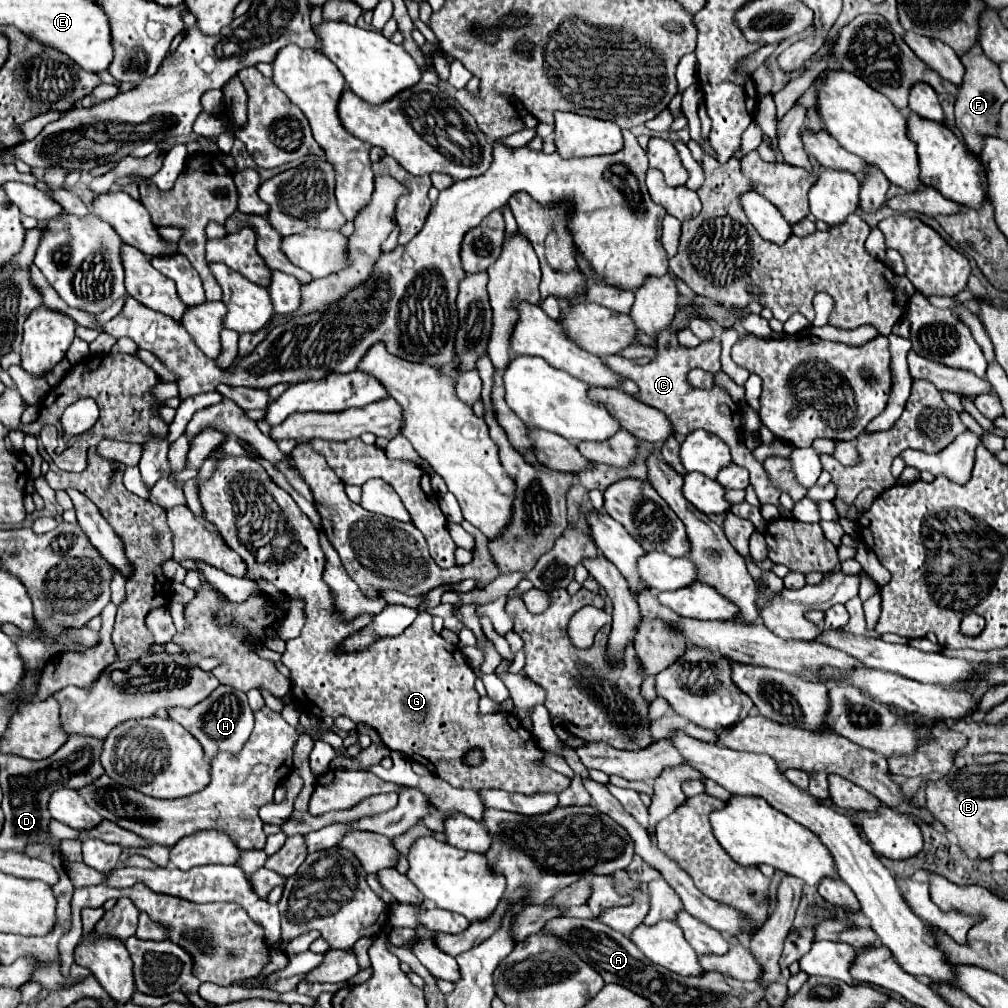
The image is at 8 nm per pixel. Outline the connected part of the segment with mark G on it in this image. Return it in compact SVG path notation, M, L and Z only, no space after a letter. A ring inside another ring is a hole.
M219 458L213 476L199 484L199 500L203 506L203 516L221 532L225 542L243 558L247 566L245 574L247 580L263 578L275 584L275 588L281 594L291 598L301 598L305 602L307 622L301 634L295 640L289 640L289 646L281 658L281 662L291 672L293 696L297 700L297 706L305 714L313 714L315 718L347 716L355 724L369 726L381 736L383 744L389 750L403 752L403 756L423 764L425 768L429 768L431 774L447 780L455 788L471 788L471 790L499 788L505 792L519 792L519 794L531 794L531 792L559 794L569 786L571 780L567 776L539 764L543 760L543 752L539 750L531 732L527 732L521 726L515 714L497 712L495 718L479 716L477 712L479 694L475 690L475 674L467 664L463 652L457 646L445 642L439 634L435 634L433 618L427 612L421 612L417 620L399 636L379 638L367 650L361 652L349 652L349 654L337 652L337 646L349 636L359 634L367 624L373 622L373 616L365 614L351 622L339 616L333 592L323 582L325 554L319 546L319 532L311 524L311 520L299 510L295 500L285 490L281 490L267 476L267 472L251 472L249 460ZM473 748L479 748L483 754L479 766L467 766L463 762L463 756Z

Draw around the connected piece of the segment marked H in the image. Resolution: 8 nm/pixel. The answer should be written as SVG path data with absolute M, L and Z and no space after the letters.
M225 684L215 688L211 696L199 704L191 708L167 708L167 714L201 742L209 758L213 758L215 752L239 752L239 748L243 748L243 744L249 740L253 728L253 710L249 708L245 692L239 692Z

